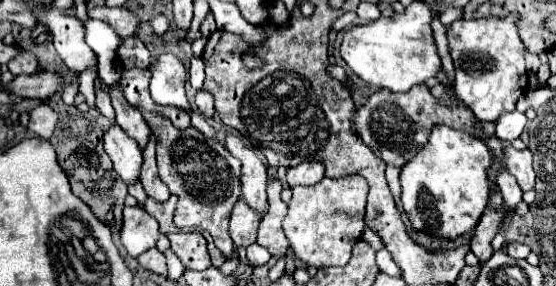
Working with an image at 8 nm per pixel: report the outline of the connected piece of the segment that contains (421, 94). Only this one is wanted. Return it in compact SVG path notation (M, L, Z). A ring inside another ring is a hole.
M425 84L413 86L409 92L391 92L385 88L377 90L367 98L367 102L361 108L355 110L351 120L353 120L353 132L363 140L363 144L369 146L377 156L381 156L385 164L393 164L397 168L409 162L409 158L413 158L413 152L427 142L429 130L435 124L447 124L477 136L473 128L473 124L477 122L475 114L465 104L451 108L439 106L437 98L429 92ZM361 110L373 110L373 112L361 112Z

